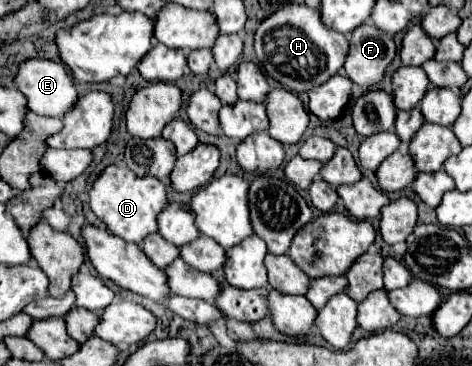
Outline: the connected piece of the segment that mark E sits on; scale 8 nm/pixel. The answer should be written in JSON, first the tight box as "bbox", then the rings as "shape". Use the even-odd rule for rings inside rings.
{"bbox":[16,58,80,118],"shape":[[[42,58],[26,60],[18,70],[16,86],[28,98],[28,108],[42,116],[62,118],[66,112],[72,110],[74,102],[80,98],[80,92],[76,90],[66,66],[62,62],[54,62],[54,60],[42,60]]]}

